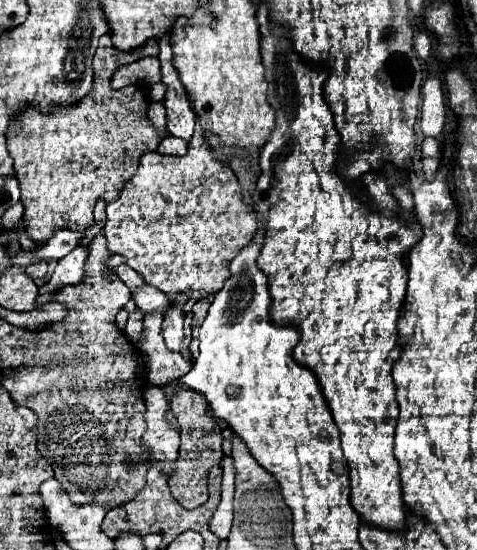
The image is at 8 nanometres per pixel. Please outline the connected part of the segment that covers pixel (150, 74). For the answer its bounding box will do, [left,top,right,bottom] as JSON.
[112,56,159,90]

